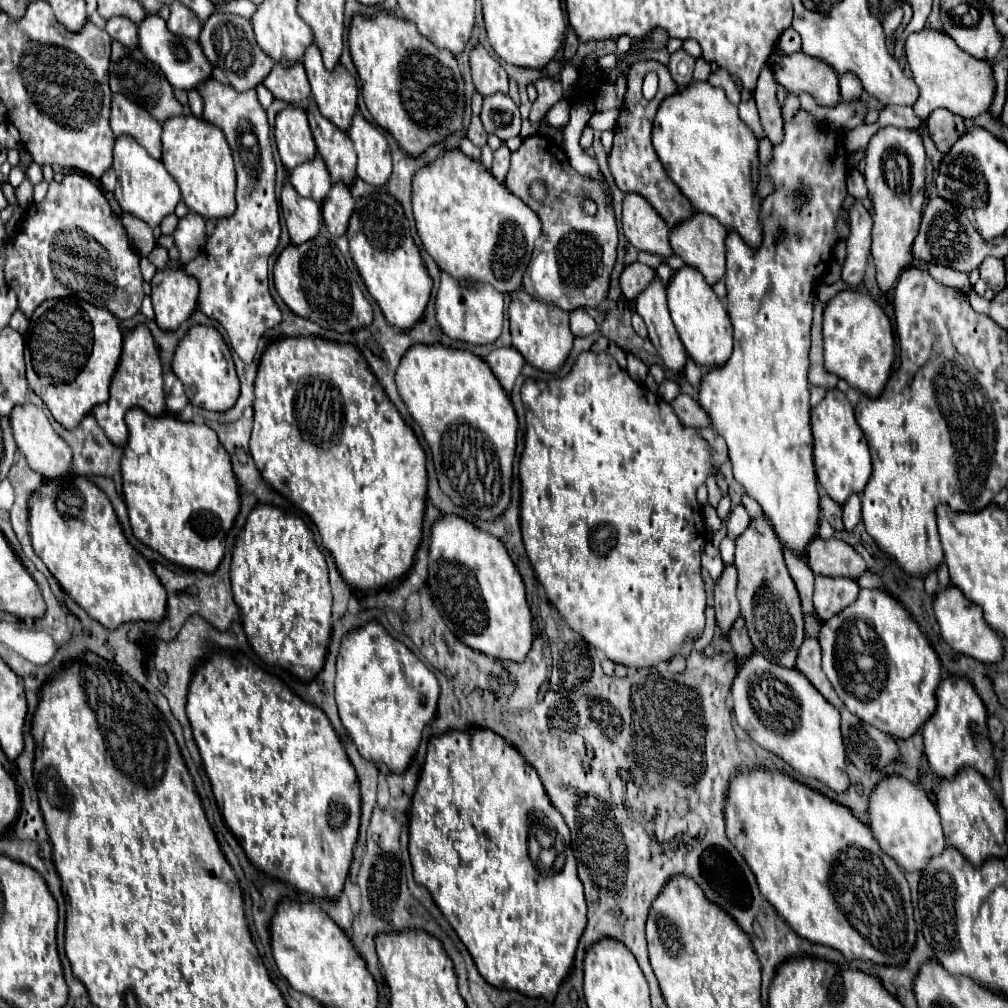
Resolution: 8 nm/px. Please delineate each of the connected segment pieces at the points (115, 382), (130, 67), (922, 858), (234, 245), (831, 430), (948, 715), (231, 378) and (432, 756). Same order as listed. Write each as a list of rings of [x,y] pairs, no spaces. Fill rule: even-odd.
[[[140,325],[138,329],[134,329],[130,335],[126,335],[124,339],[124,347],[122,347],[122,357],[120,357],[120,365],[114,373],[110,385],[110,397],[106,403],[100,403],[94,407],[92,415],[96,419],[96,423],[104,429],[106,439],[116,445],[116,447],[124,447],[126,443],[126,423],[124,423],[124,413],[132,407],[140,407],[144,409],[148,415],[162,415],[164,413],[164,389],[162,389],[162,365],[160,365],[160,357],[158,357],[158,349],[152,341],[150,331]]]
[[[112,41],[110,89],[112,89],[112,93],[120,93],[120,95],[132,99],[132,103],[138,103],[140,107],[144,107],[148,113],[156,115],[156,121],[160,121],[160,123],[164,123],[170,117],[182,115],[180,103],[174,97],[172,85],[164,79],[164,73],[160,71],[160,67],[156,67],[156,63],[152,63],[150,59],[144,59],[144,53],[138,47],[124,47],[122,43]]]
[[[888,777],[872,791],[868,819],[874,837],[880,847],[884,847],[882,851],[894,857],[904,871],[922,871],[928,861],[940,855],[946,847],[946,837],[934,803],[922,789],[904,777]]]
[[[210,79],[208,83],[202,83],[198,87],[198,93],[204,99],[204,119],[212,125],[216,125],[218,129],[222,129],[232,155],[234,155],[234,165],[236,165],[236,211],[226,217],[226,219],[218,219],[214,233],[208,235],[204,251],[200,251],[200,255],[196,259],[192,259],[190,263],[186,263],[184,271],[194,277],[200,285],[200,295],[198,295],[198,309],[218,321],[226,333],[228,339],[234,347],[234,351],[238,353],[238,357],[244,363],[252,363],[254,355],[256,355],[256,347],[260,337],[276,327],[282,321],[280,309],[274,303],[270,289],[268,289],[268,257],[274,253],[278,241],[280,241],[280,217],[278,217],[278,201],[276,201],[276,165],[274,165],[274,157],[272,157],[272,147],[270,147],[270,127],[268,127],[268,119],[266,119],[266,111],[260,107],[258,99],[256,99],[256,91],[244,91],[238,93],[234,87],[230,85],[222,85],[216,79]]]
[[[828,389],[824,399],[810,409],[810,421],[814,435],[814,465],[816,465],[818,483],[836,503],[844,505],[852,493],[864,491],[872,475],[870,451],[854,419],[854,409],[846,399],[846,393],[838,389]]]
[[[948,677],[938,687],[938,707],[936,713],[926,721],[922,735],[924,735],[924,753],[932,771],[940,779],[952,779],[956,771],[962,767],[974,767],[984,777],[996,775],[996,757],[994,747],[988,737],[986,727],[986,707],[978,693],[974,691],[972,683],[962,677]]]
[[[194,325],[186,333],[186,337],[176,347],[176,353],[172,359],[172,371],[182,381],[192,405],[208,411],[228,411],[230,407],[234,407],[238,399],[240,383],[238,383],[230,349],[226,347],[222,335],[214,327]]]
[[[468,729],[468,731],[448,731],[444,735],[430,739],[426,763],[420,773],[418,787],[416,787],[416,793],[412,799],[412,809],[410,809],[410,859],[412,859],[416,883],[420,883],[422,887],[426,887],[430,891],[434,903],[438,905],[438,909],[442,911],[446,921],[452,925],[452,929],[456,931],[460,941],[466,945],[468,953],[472,955],[472,959],[476,963],[478,973],[484,977],[486,983],[492,983],[494,987],[504,987],[508,991],[520,991],[526,997],[542,997],[546,1001],[554,1001],[554,997],[560,989],[560,983],[570,973],[570,967],[574,963],[574,953],[578,947],[578,939],[586,927],[586,901],[584,901],[582,881],[576,873],[576,859],[570,849],[568,825],[564,823],[564,819],[556,811],[556,807],[550,803],[550,799],[538,779],[536,769],[532,769],[516,749],[506,745],[500,735],[496,735],[494,731],[488,731],[488,729]],[[534,817],[540,819],[542,825],[548,825],[548,829],[556,829],[556,833],[562,837],[562,841],[566,845],[566,863],[564,863],[562,871],[552,877],[540,875],[536,871],[532,859],[528,857],[528,833],[530,833],[530,823]]]

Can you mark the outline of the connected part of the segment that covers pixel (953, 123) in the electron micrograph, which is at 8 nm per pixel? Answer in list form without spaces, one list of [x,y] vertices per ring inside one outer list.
[[[936,109],[930,113],[928,117],[928,131],[930,131],[930,139],[934,141],[934,145],[938,147],[938,151],[944,155],[962,133],[966,133],[964,129],[964,119],[948,109]]]

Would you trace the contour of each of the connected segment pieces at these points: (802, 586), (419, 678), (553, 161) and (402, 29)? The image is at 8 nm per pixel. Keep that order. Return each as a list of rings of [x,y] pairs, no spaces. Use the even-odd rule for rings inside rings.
[[[788,549],[784,551],[784,559],[786,559],[786,565],[788,565],[788,571],[790,571],[790,577],[794,579],[796,587],[798,587],[798,593],[800,593],[800,601],[802,601],[802,611],[806,615],[816,615],[814,611],[814,605],[812,605],[812,585],[814,585],[814,573],[810,571],[808,563],[804,557],[796,557],[792,555]]]
[[[376,621],[350,631],[342,639],[336,667],[336,703],[340,721],[360,755],[374,763],[388,765],[392,773],[404,773],[420,745],[424,727],[436,715],[440,695],[436,675]]]
[[[532,135],[526,137],[518,151],[512,153],[512,167],[506,177],[506,187],[516,193],[542,221],[542,235],[536,241],[530,269],[544,283],[554,283],[548,293],[542,295],[544,301],[558,305],[564,311],[574,311],[578,307],[596,307],[608,295],[610,275],[616,261],[618,233],[614,211],[602,203],[602,193],[598,183],[576,173],[576,169],[564,157],[562,147],[546,137]],[[534,181],[546,183],[548,197],[540,203],[532,197],[530,185]],[[582,197],[590,197],[598,203],[596,215],[588,215],[582,209]]]
[[[378,13],[372,19],[356,15],[352,19],[348,45],[362,83],[366,109],[370,111],[372,119],[398,141],[402,151],[406,151],[408,155],[424,155],[428,147],[444,141],[448,135],[462,129],[464,81],[458,63],[448,51],[438,49],[428,39],[424,39],[414,23],[386,13]]]

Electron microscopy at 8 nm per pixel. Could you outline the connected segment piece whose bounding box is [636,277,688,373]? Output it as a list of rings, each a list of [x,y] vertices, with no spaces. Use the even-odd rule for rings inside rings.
[[[658,277],[654,279],[652,285],[646,287],[646,291],[638,295],[636,313],[644,319],[648,329],[648,339],[662,357],[664,365],[674,373],[682,373],[688,355],[676,335],[666,305],[666,289]]]

